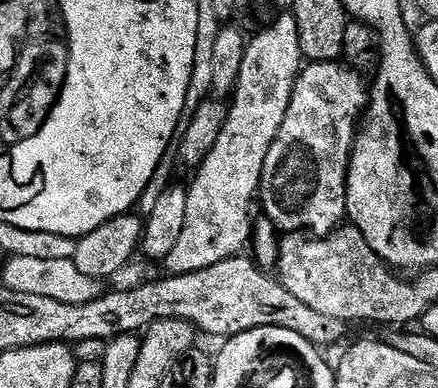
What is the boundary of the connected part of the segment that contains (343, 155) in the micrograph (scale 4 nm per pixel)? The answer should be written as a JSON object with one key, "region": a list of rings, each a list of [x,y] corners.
{"region":[[[308,62],[301,69],[296,78],[296,87],[290,100],[290,108],[286,108],[286,116],[282,120],[282,128],[278,128],[278,136],[270,144],[270,152],[266,152],[266,164],[260,173],[260,188],[258,191],[259,205],[264,205],[263,217],[269,218],[276,225],[277,231],[284,234],[302,234],[307,232],[312,236],[331,234],[348,217],[348,158],[352,154],[352,145],[356,139],[356,131],[362,121],[362,115],[368,109],[368,95],[370,86],[367,81],[363,82],[361,71],[352,69],[347,64],[334,62]]]}

